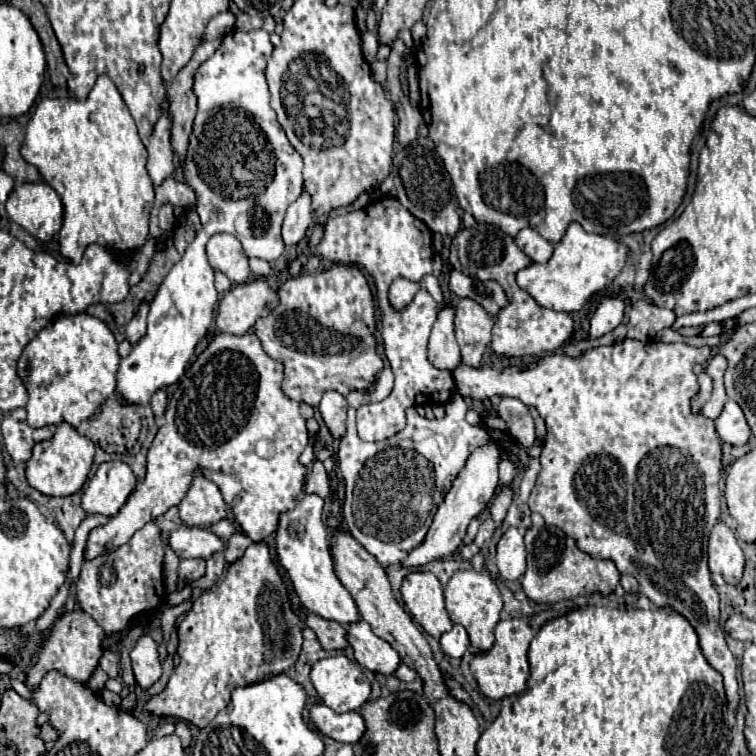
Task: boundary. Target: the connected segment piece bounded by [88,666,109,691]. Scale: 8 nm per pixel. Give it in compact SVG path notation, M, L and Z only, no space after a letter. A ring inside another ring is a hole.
M98 666L88 681L88 685L90 685L94 691L100 691L104 689L108 678L108 675Z

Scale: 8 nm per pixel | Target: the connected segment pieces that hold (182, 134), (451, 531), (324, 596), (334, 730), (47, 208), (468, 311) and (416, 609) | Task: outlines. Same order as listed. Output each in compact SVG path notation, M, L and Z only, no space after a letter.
M220 39L206 41L202 43L196 51L194 57L188 61L184 69L170 81L168 85L168 97L170 97L170 113L174 117L172 125L172 147L180 155L180 159L186 157L186 147L188 147L188 137L192 133L192 121L198 111L198 99L194 95L194 75L198 67L214 55L214 51L220 47Z
M486 411L484 413L484 427L490 435L490 441L478 449L474 449L464 465L464 469L458 473L458 477L454 479L452 483L452 489L446 493L444 497L444 503L440 503L436 515L434 515L434 521L428 529L428 535L424 537L424 541L412 549L408 553L408 557L402 561L402 567L404 569L416 569L416 567L422 567L434 559L444 559L444 557L450 557L460 545L462 545L462 539L466 535L466 527L468 523L488 505L488 501L494 497L496 489L498 489L498 463L500 463L500 457L502 457L502 449L500 449L500 441L504 441L506 437L510 437L510 431L508 431L508 425L506 421L496 413L496 411Z
M304 495L298 499L294 509L278 515L274 537L276 557L284 575L290 579L294 591L298 593L300 603L310 613L348 625L358 621L358 609L352 595L344 589L344 585L334 573L334 563L328 547L328 533L322 521L322 505L324 501L318 495Z
M318 703L310 709L310 719L316 723L320 733L340 743L358 743L366 733L366 723L358 711L334 713L328 705Z
M46 181L18 183L6 201L6 211L14 223L40 241L50 241L64 217L60 197Z
M460 299L454 309L456 339L462 349L462 363L478 369L484 345L490 343L492 317L472 299Z
M414 571L402 583L402 599L416 623L432 637L440 637L452 629L450 615L444 607L442 585L434 573Z

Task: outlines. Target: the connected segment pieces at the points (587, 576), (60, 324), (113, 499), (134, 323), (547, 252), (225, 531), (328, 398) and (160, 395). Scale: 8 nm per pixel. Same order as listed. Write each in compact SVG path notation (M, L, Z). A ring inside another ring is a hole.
M530 527L524 535L528 551L528 569L522 577L522 589L534 603L558 603L564 599L586 597L594 591L610 593L620 583L620 571L610 559L596 559L580 551L576 541L558 527Z
M86 313L56 319L24 347L18 361L18 375L28 391L28 425L44 427L68 421L78 427L116 391L118 365L118 343L100 319Z
M102 463L82 493L82 509L88 515L114 517L136 487L136 477L126 463Z
M140 305L136 315L132 317L132 321L126 327L126 339L136 345L140 341L140 337L146 333L146 315L148 315L148 305Z
M522 229L516 235L516 245L534 261L534 263L546 263L552 257L554 245L546 241L536 229Z
M222 519L222 521L216 521L212 527L210 527L212 533L216 533L220 539L228 539L236 529L234 525L228 521L228 519Z
M326 391L324 397L322 397L322 401L320 401L318 409L322 413L322 419L324 419L326 427L334 435L334 439L340 439L342 433L346 431L346 427L344 427L346 407L348 407L346 399L338 391Z
M160 389L152 395L152 401L150 401L150 407L154 409L154 415L156 419L162 419L164 417L164 411L166 411L166 391Z

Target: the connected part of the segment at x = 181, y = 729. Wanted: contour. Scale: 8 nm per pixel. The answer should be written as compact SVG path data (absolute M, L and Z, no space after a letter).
M179 720L175 724L175 733L180 737L181 744L184 749L188 748L191 744L192 737L190 736L190 729L185 721Z

